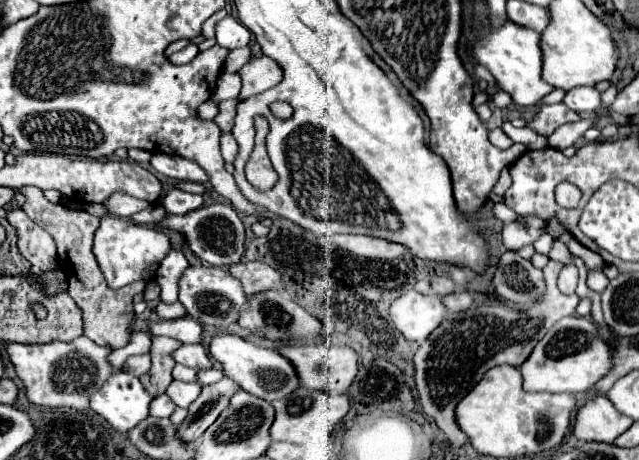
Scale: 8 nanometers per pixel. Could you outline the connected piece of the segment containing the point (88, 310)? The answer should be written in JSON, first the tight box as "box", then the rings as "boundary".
{"box":[22,187,144,349],"boundary":[[[28,187],[22,211],[34,223],[38,223],[46,233],[52,235],[56,243],[58,265],[62,267],[70,283],[68,293],[76,301],[76,305],[84,311],[84,335],[102,347],[110,347],[110,349],[124,347],[130,339],[130,323],[134,319],[134,315],[128,315],[134,311],[132,297],[144,289],[144,283],[130,283],[130,287],[120,287],[118,291],[106,287],[106,279],[102,279],[102,271],[92,253],[94,231],[100,219],[88,215],[86,211],[68,209],[64,205],[50,203],[44,197],[42,189],[38,187]]]}

